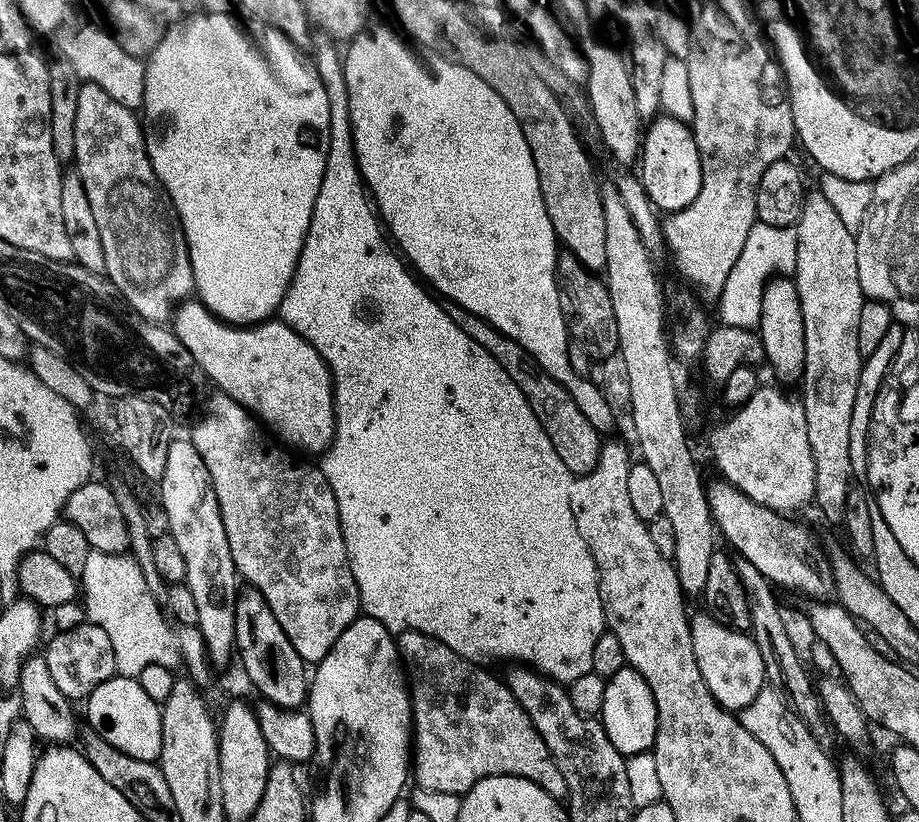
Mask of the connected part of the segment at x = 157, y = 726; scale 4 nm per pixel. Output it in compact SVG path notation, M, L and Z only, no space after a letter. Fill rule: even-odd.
M113 678L102 682L86 697L88 704L87 727L92 728L110 746L122 754L139 760L155 761L162 746L162 722L165 717L160 713L161 705L146 694L136 678Z

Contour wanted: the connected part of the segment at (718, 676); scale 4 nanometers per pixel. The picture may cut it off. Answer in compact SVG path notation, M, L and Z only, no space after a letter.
M700 610L697 616L695 613L691 617L690 638L694 646L694 658L698 662L698 670L702 670L702 678L706 682L710 694L714 694L716 701L723 708L727 708L729 712L736 714L750 706L759 692L766 688L766 682L764 682L764 660L766 664L766 656L760 645L748 632L739 632L733 628L727 628L722 622L715 620L711 612Z

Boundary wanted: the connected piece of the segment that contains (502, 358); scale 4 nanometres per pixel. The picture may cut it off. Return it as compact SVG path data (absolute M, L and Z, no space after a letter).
M449 303L447 309L450 319L462 331L470 334L470 338L474 338L474 342L478 342L478 346L482 346L482 350L486 350L486 354L490 354L490 358L494 358L494 362L498 362L498 366L502 366L502 370L506 370L506 374L512 379L514 386L518 386L518 390L522 390L530 410L534 410L534 418L538 418L542 430L546 430L546 438L550 438L554 451L558 453L558 458L562 458L566 470L572 473L573 477L594 470L594 466L598 462L602 434L590 424L589 419L582 414L581 410L578 410L567 387L560 380L547 376L537 366L530 353L522 350L522 346L518 346L518 342L506 338L506 334L502 334L482 318L470 314L457 304Z

